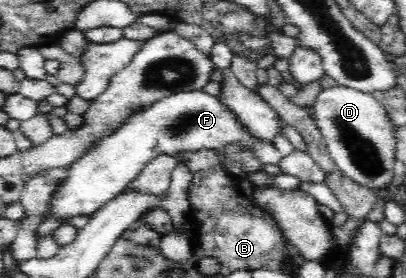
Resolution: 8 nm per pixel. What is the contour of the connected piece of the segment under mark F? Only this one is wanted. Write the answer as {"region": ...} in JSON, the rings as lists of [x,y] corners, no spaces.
{"region":[[[202,89],[164,96],[152,106],[136,110],[126,119],[127,122],[112,137],[99,141],[92,150],[68,166],[66,178],[62,178],[62,182],[54,188],[52,206],[44,220],[52,216],[68,220],[75,216],[93,215],[106,202],[124,193],[126,186],[136,180],[144,166],[161,154],[177,155],[182,151],[202,149],[220,151],[228,145],[240,145],[252,149],[264,164],[276,165],[283,157],[272,142],[254,139],[219,97]]]}

